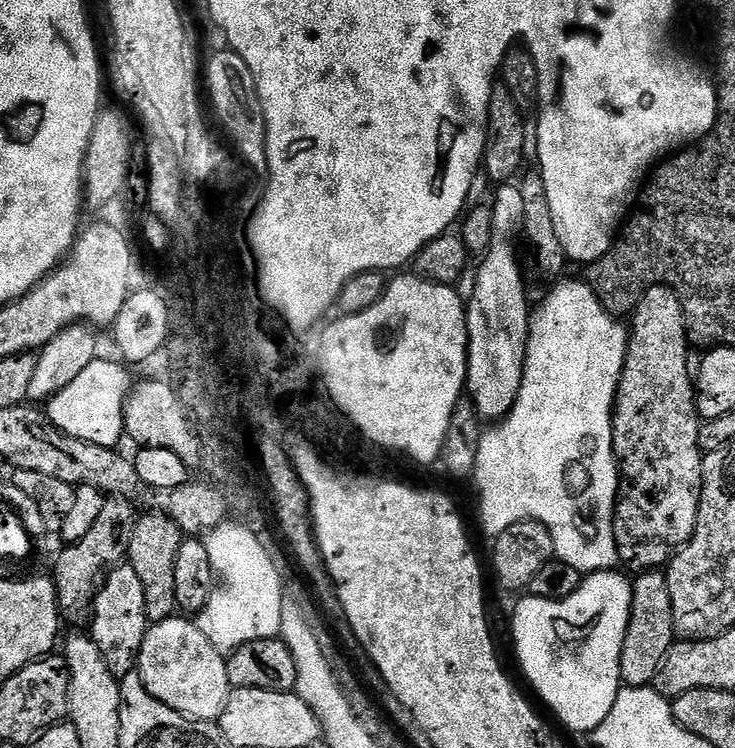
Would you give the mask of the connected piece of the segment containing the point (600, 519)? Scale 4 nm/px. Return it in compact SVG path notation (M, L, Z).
M583 279L564 280L545 300L540 308L540 316L533 315L530 320L528 355L524 357L524 381L518 398L508 415L495 425L492 433L481 435L480 449L476 452L476 488L480 491L480 524L489 538L502 535L510 526L523 520L537 520L552 531L555 559L579 569L582 574L606 572L621 563L618 542L614 538L616 521L616 497L620 488L620 463L616 459L614 438L612 437L613 412L616 410L617 392L623 378L624 360L627 358L629 329L619 324L617 317L605 308L598 294Z

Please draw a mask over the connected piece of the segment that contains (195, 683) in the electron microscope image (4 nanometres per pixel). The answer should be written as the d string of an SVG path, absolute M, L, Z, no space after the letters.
M179 615L157 620L149 627L142 642L138 671L150 695L194 720L219 721L233 691L225 653L212 644L195 622Z

